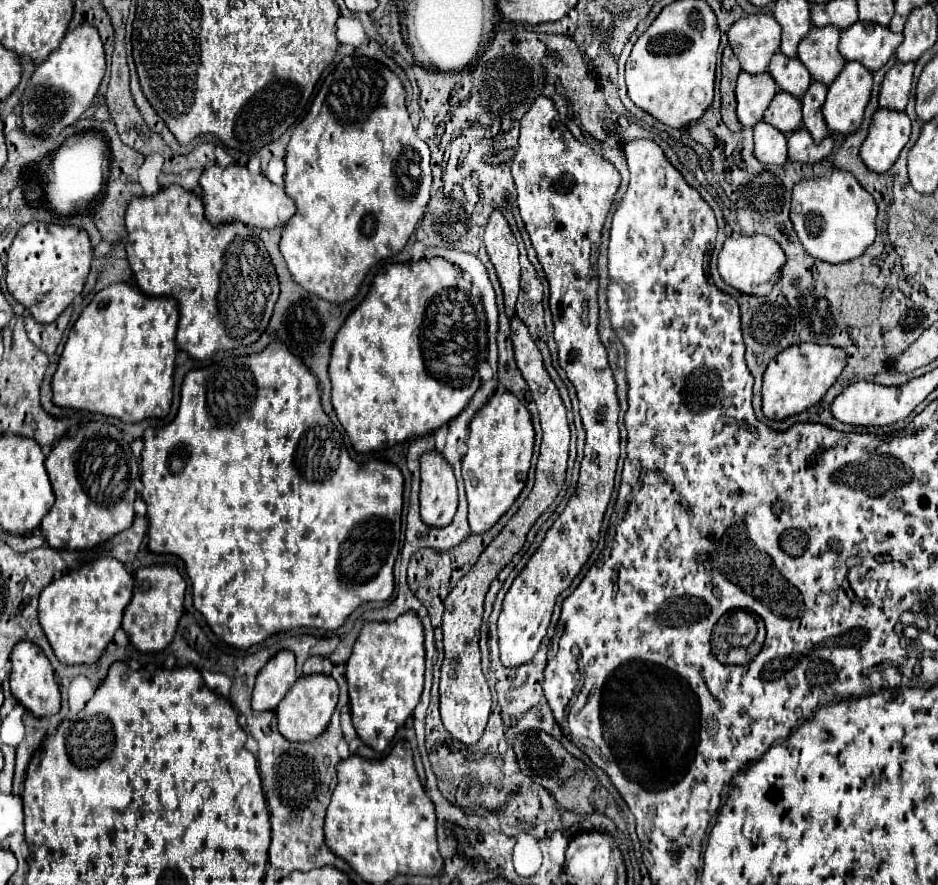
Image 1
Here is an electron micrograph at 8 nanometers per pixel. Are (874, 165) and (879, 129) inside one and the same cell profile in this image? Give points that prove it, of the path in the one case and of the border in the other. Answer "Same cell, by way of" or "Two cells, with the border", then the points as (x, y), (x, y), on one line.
Same cell, by way of (877, 147)

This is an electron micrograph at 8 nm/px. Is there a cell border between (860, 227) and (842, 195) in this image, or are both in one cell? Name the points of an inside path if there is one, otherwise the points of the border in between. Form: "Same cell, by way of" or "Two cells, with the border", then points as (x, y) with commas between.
Same cell, by way of (844, 211)

